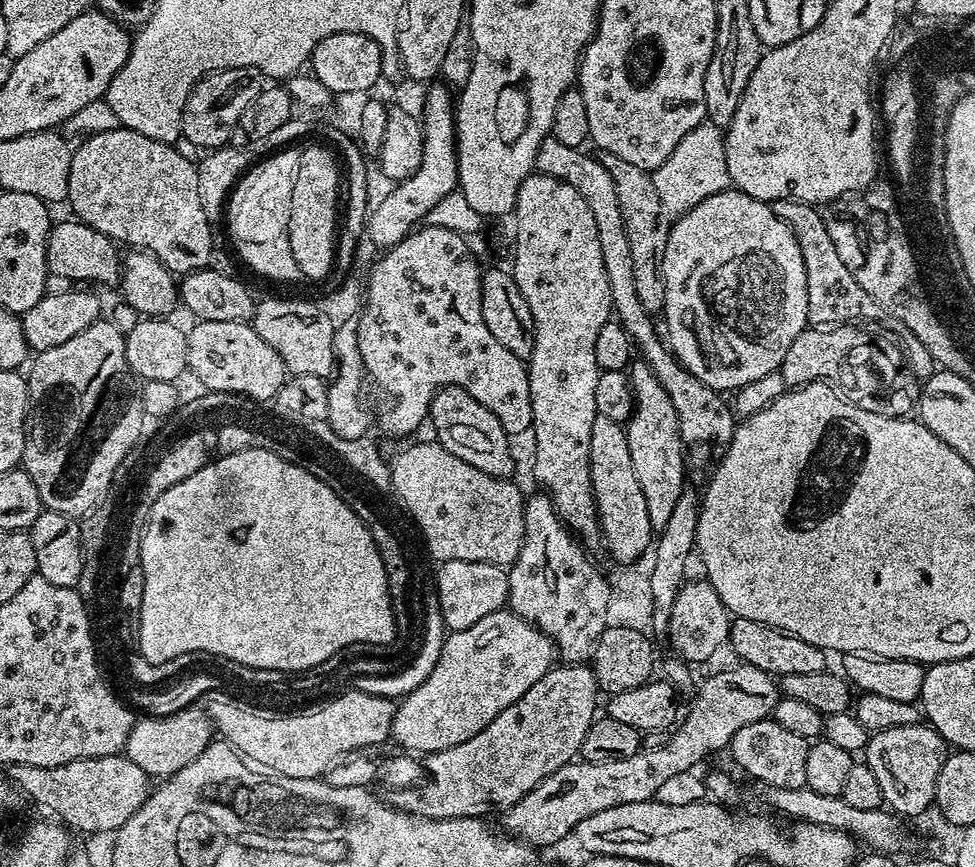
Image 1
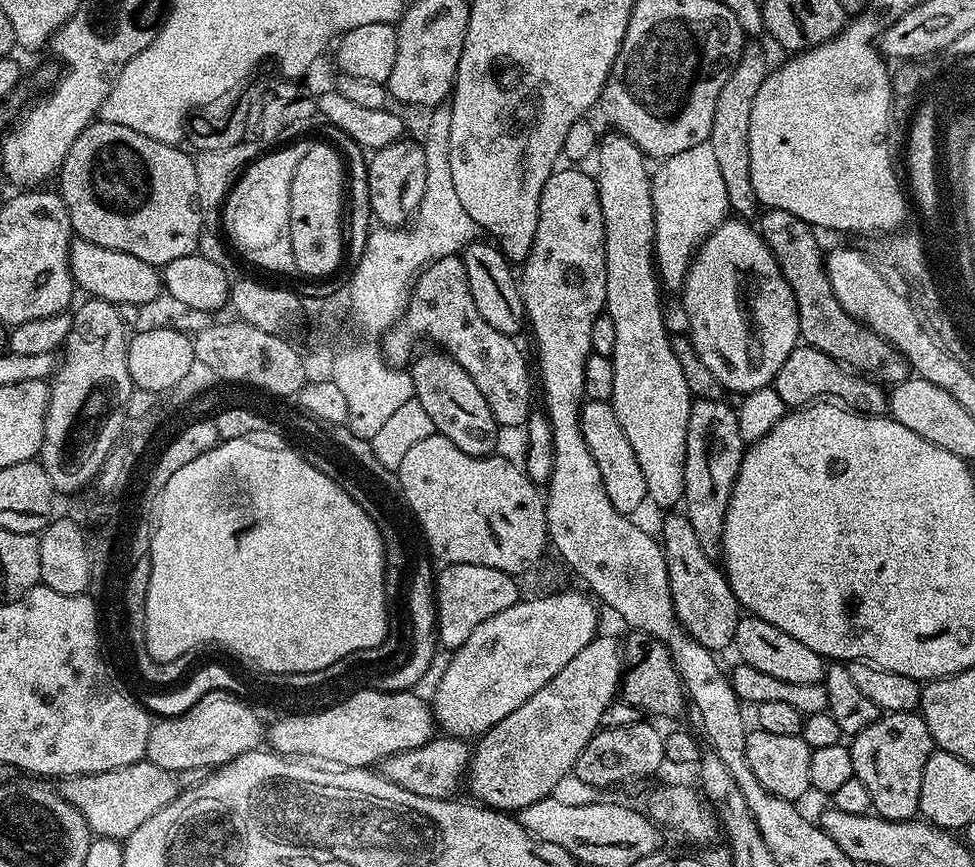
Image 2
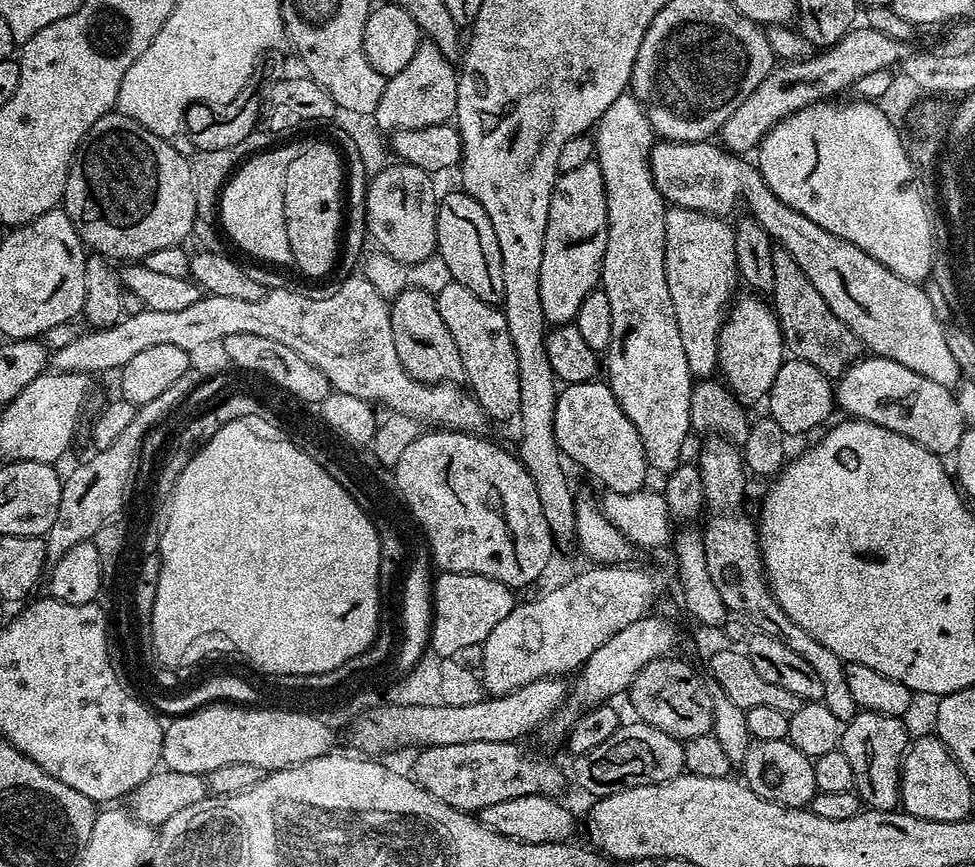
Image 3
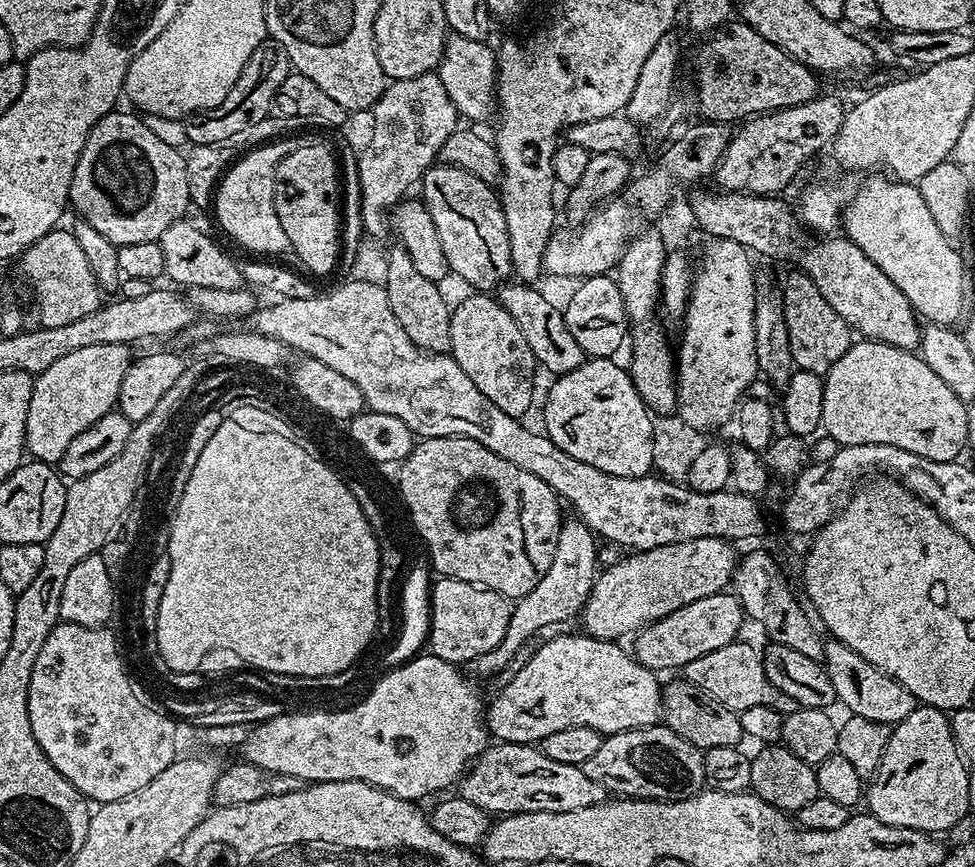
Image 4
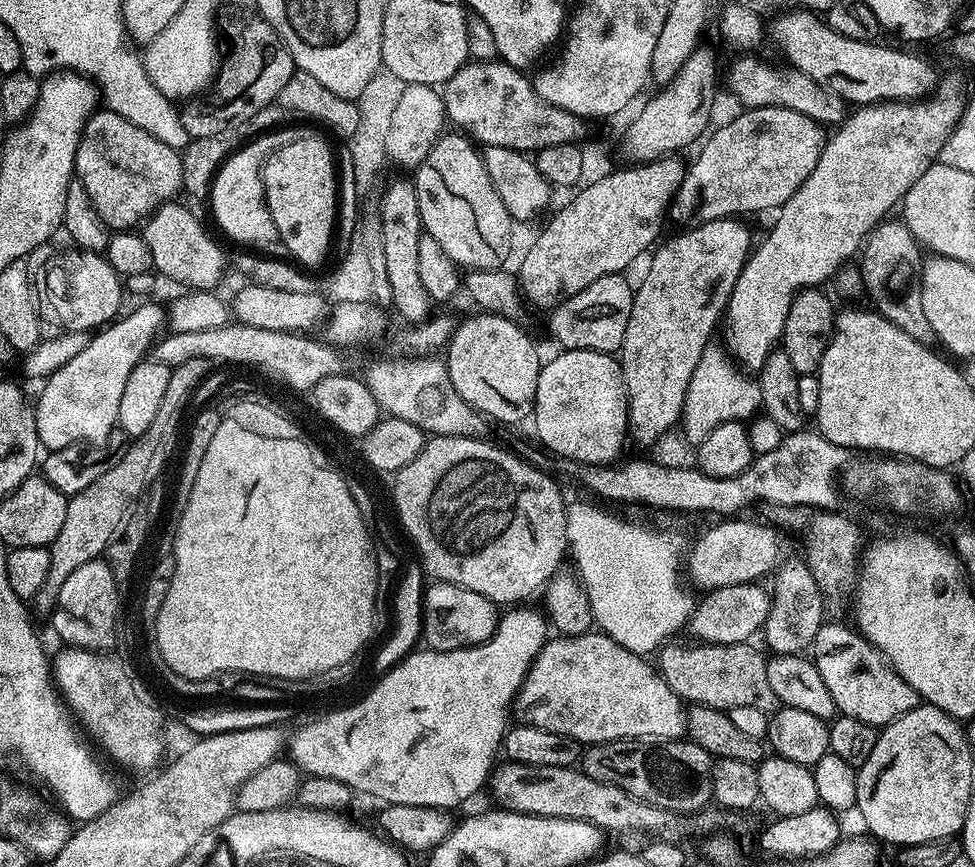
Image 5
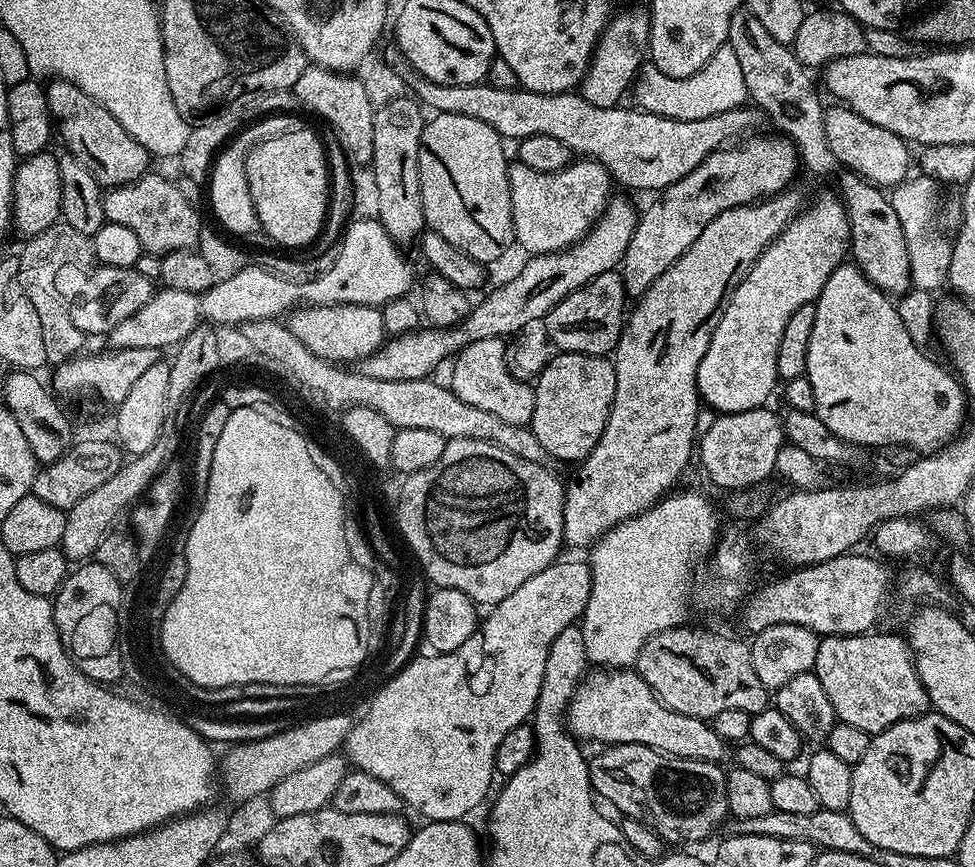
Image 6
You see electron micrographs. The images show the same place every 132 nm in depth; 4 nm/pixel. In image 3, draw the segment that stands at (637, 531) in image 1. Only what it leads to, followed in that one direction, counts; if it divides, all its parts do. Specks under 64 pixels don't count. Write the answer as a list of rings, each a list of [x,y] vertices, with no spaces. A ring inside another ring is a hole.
[[[599,379],[581,384],[569,384],[556,397],[554,410],[554,438],[558,442],[561,453],[569,461],[572,460],[580,468],[585,468],[594,479],[609,492],[618,494],[634,494],[645,487],[644,479],[650,475],[646,450],[642,446],[642,438],[638,438],[638,430],[634,430],[634,422],[626,418],[622,406],[618,406],[618,398],[614,398],[612,388]]]

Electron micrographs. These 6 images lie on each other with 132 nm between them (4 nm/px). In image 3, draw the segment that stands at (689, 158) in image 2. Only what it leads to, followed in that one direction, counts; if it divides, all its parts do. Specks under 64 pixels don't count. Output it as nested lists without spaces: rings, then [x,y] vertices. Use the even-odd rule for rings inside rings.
[[[669,207],[666,211],[666,286],[670,286],[670,302],[674,302],[674,318],[678,318],[678,334],[682,334],[682,346],[686,349],[686,362],[690,366],[693,377],[708,378],[717,371],[720,359],[718,358],[718,338],[720,328],[724,325],[726,309],[733,303],[732,291],[738,285],[736,259],[734,258],[734,227],[727,219],[711,216],[705,212],[695,212],[689,208]]]

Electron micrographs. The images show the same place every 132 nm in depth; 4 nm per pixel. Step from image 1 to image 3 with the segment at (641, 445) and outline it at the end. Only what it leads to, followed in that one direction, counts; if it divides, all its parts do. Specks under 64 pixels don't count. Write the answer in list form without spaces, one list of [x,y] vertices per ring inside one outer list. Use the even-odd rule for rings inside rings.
[[[631,94],[614,98],[614,103],[607,108],[606,114],[602,114],[602,118],[597,120],[594,125],[594,159],[596,165],[602,170],[602,182],[606,186],[606,214],[608,215],[606,254],[600,271],[599,287],[606,294],[606,298],[610,298],[610,318],[614,318],[612,341],[606,353],[606,383],[612,388],[614,398],[618,398],[618,406],[622,406],[626,418],[630,418],[630,422],[634,422],[634,430],[638,430],[638,438],[642,438],[642,446],[646,450],[649,469],[656,471],[657,468],[661,474],[667,474],[682,463],[683,456],[680,455],[684,452],[684,443],[687,442],[688,436],[690,437],[692,427],[690,422],[690,390],[694,383],[694,377],[686,362],[686,349],[682,346],[682,334],[678,334],[678,318],[674,318],[674,302],[670,302],[670,286],[666,286],[666,201],[654,182],[652,167],[648,161],[652,157],[653,143],[654,133],[650,126],[650,118],[644,113],[643,106]]]

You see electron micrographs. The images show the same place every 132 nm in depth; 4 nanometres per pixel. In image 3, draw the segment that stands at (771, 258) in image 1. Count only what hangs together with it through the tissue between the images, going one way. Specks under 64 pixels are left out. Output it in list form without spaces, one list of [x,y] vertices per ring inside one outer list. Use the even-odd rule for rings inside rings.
[[[747,294],[727,309],[724,325],[718,338],[718,365],[723,383],[732,389],[745,405],[752,406],[755,400],[763,401],[774,382],[774,374],[784,364],[786,349],[780,323],[767,299],[756,294]]]

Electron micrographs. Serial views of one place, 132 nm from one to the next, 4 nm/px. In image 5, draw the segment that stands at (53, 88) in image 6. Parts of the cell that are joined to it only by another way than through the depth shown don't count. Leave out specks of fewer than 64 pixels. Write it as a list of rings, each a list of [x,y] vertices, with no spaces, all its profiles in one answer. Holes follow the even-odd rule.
[[[107,110],[93,112],[86,122],[78,142],[74,176],[86,186],[94,210],[112,230],[135,229],[184,187],[181,153],[154,138],[154,134],[146,134],[142,126],[126,122],[122,114]]]

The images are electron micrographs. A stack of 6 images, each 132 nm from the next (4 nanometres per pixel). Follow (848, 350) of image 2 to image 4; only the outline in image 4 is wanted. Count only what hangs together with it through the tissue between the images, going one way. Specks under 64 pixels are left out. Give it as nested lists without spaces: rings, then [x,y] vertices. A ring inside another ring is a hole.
[[[795,270],[784,280],[782,291],[784,294],[784,313],[786,314],[786,335],[790,338],[790,354],[792,363],[799,371],[813,372],[822,378],[828,375],[828,371],[846,354],[846,350],[854,343],[853,329],[822,298],[822,290],[814,286],[814,282],[802,270]]]

